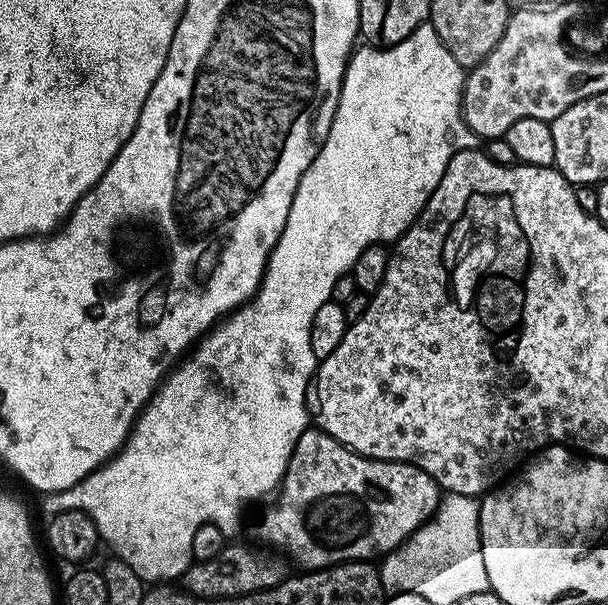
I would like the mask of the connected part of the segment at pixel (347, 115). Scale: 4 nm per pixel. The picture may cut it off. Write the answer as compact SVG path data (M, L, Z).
M424 23L418 25L408 37L401 39L401 43L386 47L362 47L356 48L351 54L351 60L347 63L347 70L343 76L341 95L337 103L337 111L333 115L333 123L329 127L329 135L325 143L317 151L313 163L301 175L301 183L293 195L293 203L289 207L289 219L285 219L285 227L273 247L273 251L267 260L267 266L263 272L263 282L254 297L245 305L240 305L234 313L219 322L214 329L208 332L190 350L189 355L184 356L164 376L160 386L155 390L151 400L148 401L143 412L135 418L135 428L127 437L122 449L99 468L87 476L84 481L77 482L73 487L62 489L60 493L46 494L46 501L60 509L81 509L93 523L99 532L99 540L104 546L112 549L114 556L120 561L129 563L133 571L144 583L167 583L182 578L183 572L193 563L191 548L193 547L193 534L197 527L202 525L216 525L222 533L234 535L239 529L239 520L243 517L243 508L250 501L258 497L274 494L283 480L283 472L287 470L287 460L291 457L293 447L297 439L309 427L309 386L317 372L317 358L313 355L309 343L309 331L313 327L313 315L317 315L317 307L321 303L331 300L333 283L341 279L341 275L349 273L357 263L357 255L365 251L367 245L382 245L394 243L403 236L403 232L411 226L419 212L425 207L429 195L441 183L445 175L445 167L449 167L449 159L453 154L466 149L479 149L481 139L465 123L461 111L461 99L463 98L463 78L465 70L462 65L449 55L445 43L437 35L437 31Z

